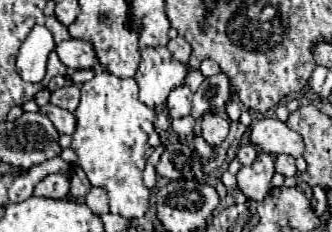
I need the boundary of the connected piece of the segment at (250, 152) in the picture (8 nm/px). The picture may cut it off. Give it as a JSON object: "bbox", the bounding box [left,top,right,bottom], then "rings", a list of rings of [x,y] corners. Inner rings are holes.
{"bbox":[237,142,257,164],"rings":[[[245,142],[239,148],[239,152],[237,152],[237,158],[239,158],[241,164],[253,164],[255,162],[255,156],[257,156],[257,150],[255,150],[255,146],[251,142]]]}

